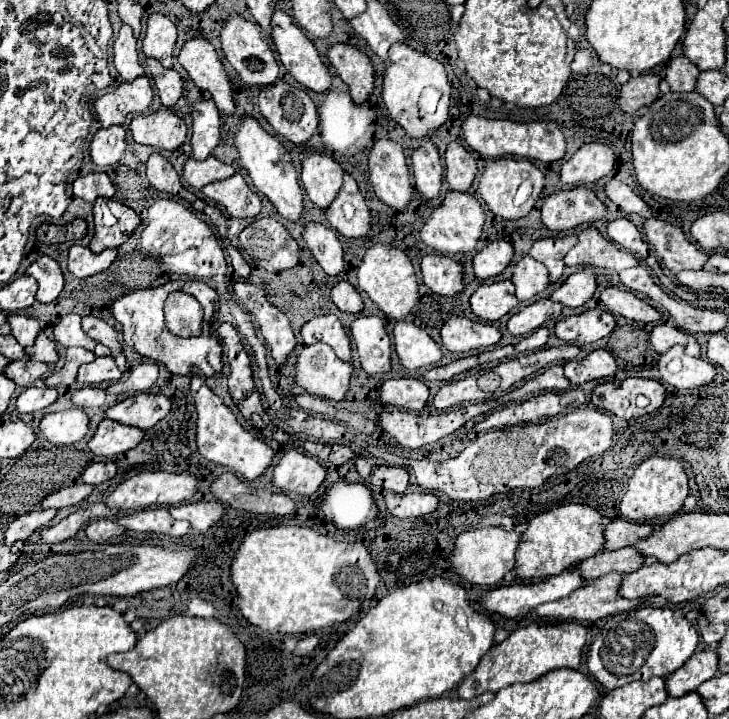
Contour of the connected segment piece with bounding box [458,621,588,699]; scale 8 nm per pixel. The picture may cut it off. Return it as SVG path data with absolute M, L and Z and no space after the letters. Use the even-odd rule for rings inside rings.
M532 621L524 627L518 627L516 631L510 633L510 637L506 641L492 647L482 657L476 671L460 683L458 697L474 699L474 697L482 695L484 691L496 693L514 683L530 683L534 679L542 677L544 673L548 673L552 669L560 669L560 667L578 669L578 665L582 661L582 649L586 645L586 635L588 635L586 627L572 623L572 621L564 621L564 623L556 623L556 625Z

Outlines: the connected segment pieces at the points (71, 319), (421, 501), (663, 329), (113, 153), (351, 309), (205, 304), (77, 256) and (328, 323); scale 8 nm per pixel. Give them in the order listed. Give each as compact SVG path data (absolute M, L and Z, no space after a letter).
M68 313L64 315L56 325L54 325L54 339L64 345L64 347L82 347L88 349L96 355L110 355L108 347L100 345L98 341L92 341L92 337L88 337L82 327L80 327L80 315L76 313Z
M388 493L384 497L384 505L394 517L420 517L432 513L438 503L440 499L434 493Z
M658 323L652 331L650 331L650 343L654 345L654 349L658 353L664 353L668 351L672 345L682 345L686 349L688 355L694 355L694 357L700 357L700 345L698 341L694 339L694 335L682 331L682 329L676 329L668 323Z
M112 125L110 129L98 129L92 143L90 143L90 157L98 167L114 165L122 159L126 149L124 141L124 127Z
M338 281L332 287L330 297L340 311L348 311L348 313L360 313L362 311L362 299L360 299L358 291L348 281Z
M168 281L166 285L160 285L160 287L154 287L154 289L138 289L138 291L132 291L132 293L126 293L126 295L114 299L114 303L110 305L110 311L112 311L114 319L122 325L124 341L130 347L134 347L140 355L164 363L174 375L194 375L196 371L202 371L206 377L212 377L222 369L220 343L208 331L204 331L198 337L184 339L184 337L172 335L166 329L162 305L164 305L166 297L172 291L184 291L184 293L194 295L198 299L198 303L202 305L202 309L204 309L204 321L210 323L214 307L218 303L218 293L212 287L208 287L206 283L202 283L202 281Z
M72 245L68 251L68 271L78 277L86 279L90 275L96 275L110 267L110 263L116 259L116 249L106 249L102 253L92 253L88 247Z
M320 315L320 317L310 319L302 327L302 339L306 345L312 345L316 341L330 345L336 351L336 355L344 361L348 361L352 357L348 335L344 333L340 319L336 315Z

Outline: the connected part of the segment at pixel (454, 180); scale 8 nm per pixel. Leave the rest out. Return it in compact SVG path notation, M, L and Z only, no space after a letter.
M450 141L444 153L444 165L448 187L454 191L468 191L478 171L478 161L474 167L474 155L464 145Z

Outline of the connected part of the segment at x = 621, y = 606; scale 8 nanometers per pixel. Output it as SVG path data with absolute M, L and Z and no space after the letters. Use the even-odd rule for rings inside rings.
M610 573L604 577L598 577L596 581L590 581L588 585L576 589L572 595L560 599L560 601L552 601L552 603L544 603L538 609L534 609L534 613L538 617L558 617L558 619L578 619L578 621L596 621L602 617L610 617L622 611L630 611L634 607L644 605L646 599L640 601L628 601L624 597L620 597L620 581L622 581L622 573Z

